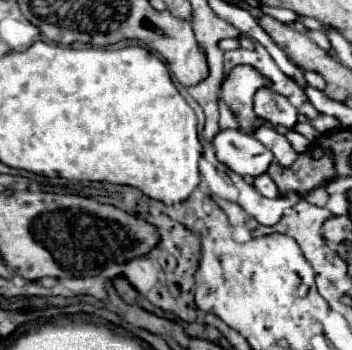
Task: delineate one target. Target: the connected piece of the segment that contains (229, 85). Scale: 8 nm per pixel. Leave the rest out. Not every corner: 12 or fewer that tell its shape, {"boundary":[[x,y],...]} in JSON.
{"boundary":[[251,66],[229,72],[221,98],[241,130],[263,120],[253,114],[253,96],[269,80]]}

